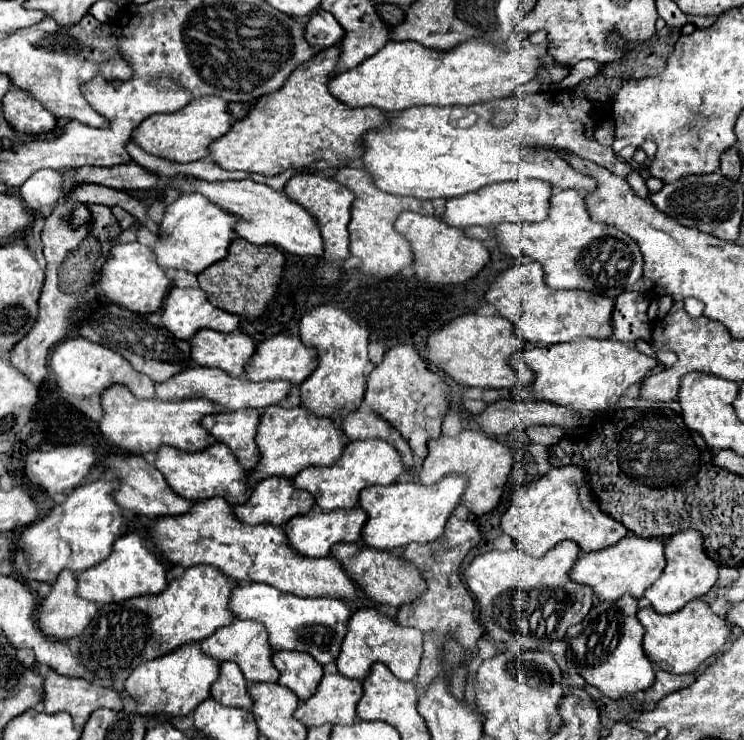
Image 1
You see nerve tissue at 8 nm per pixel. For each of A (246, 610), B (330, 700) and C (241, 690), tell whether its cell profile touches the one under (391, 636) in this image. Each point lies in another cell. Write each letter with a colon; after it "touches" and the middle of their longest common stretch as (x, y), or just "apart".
A: touches (344, 636)
B: touches (349, 678)
C: apart

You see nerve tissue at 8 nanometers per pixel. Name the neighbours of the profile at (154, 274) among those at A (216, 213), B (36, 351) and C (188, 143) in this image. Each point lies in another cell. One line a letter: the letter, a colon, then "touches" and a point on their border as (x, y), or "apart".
A: touches (159, 263)
B: touches (100, 270)
C: apart

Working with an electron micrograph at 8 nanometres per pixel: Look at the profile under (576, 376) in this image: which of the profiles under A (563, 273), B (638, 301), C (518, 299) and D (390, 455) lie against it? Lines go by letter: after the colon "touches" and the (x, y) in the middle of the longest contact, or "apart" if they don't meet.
A: apart
B: touches (622, 341)
C: touches (567, 341)
D: apart

